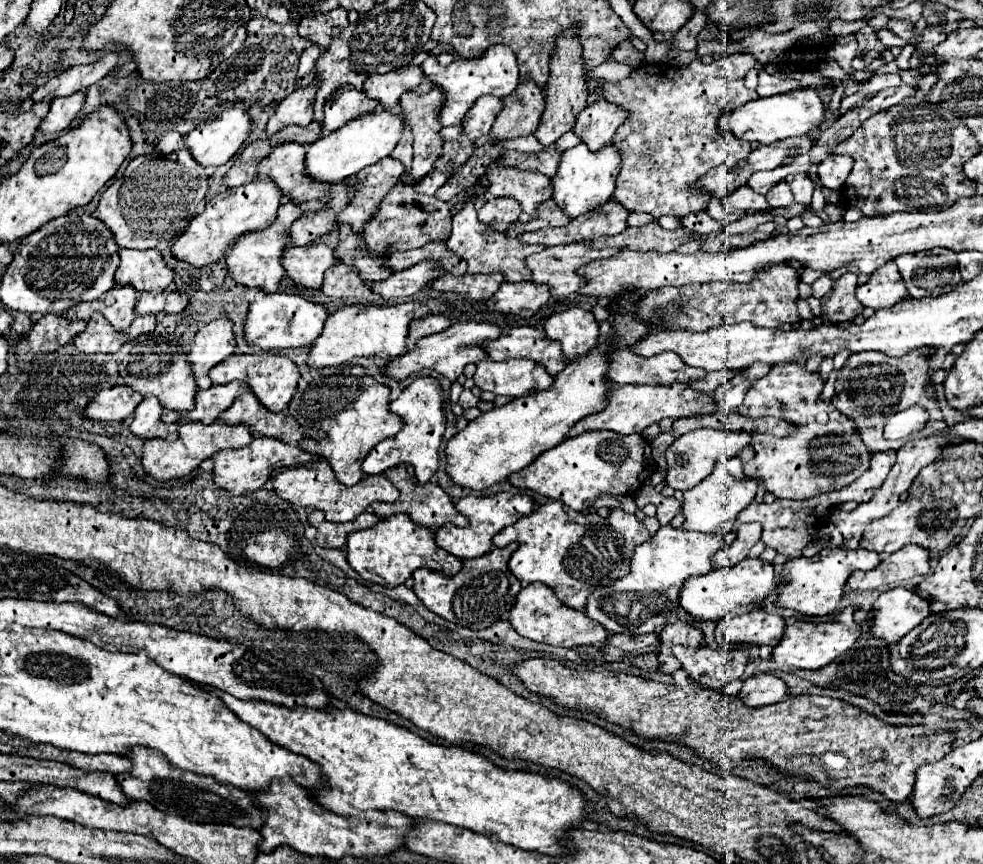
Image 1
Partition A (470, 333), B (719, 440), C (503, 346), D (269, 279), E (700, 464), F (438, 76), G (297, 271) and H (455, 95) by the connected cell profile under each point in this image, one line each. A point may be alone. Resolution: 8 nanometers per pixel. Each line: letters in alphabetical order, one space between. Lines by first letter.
A
B E
C
D
F H
G

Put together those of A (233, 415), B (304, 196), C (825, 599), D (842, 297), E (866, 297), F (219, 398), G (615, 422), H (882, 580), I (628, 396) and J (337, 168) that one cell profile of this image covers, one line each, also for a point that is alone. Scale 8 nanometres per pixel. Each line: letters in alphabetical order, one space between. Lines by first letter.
A
B
C
D
E
F
G I
H
J

